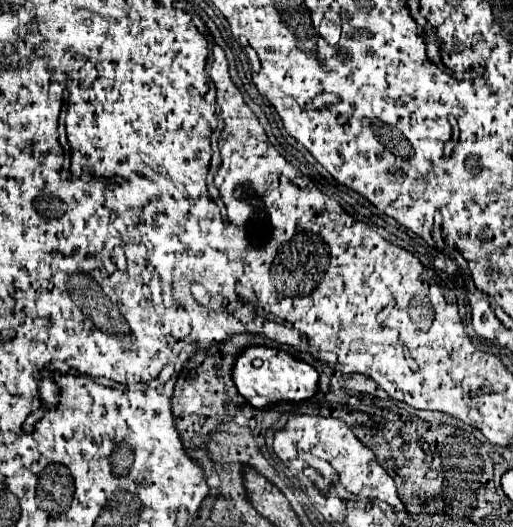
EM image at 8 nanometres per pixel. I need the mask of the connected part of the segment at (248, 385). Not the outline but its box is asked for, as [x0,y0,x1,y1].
[234,347,318,409]

